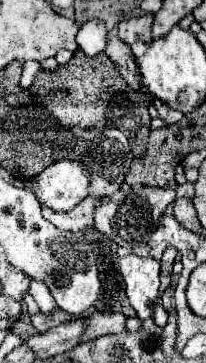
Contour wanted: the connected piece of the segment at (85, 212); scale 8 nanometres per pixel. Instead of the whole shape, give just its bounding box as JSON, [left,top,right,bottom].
[42,195,98,231]

